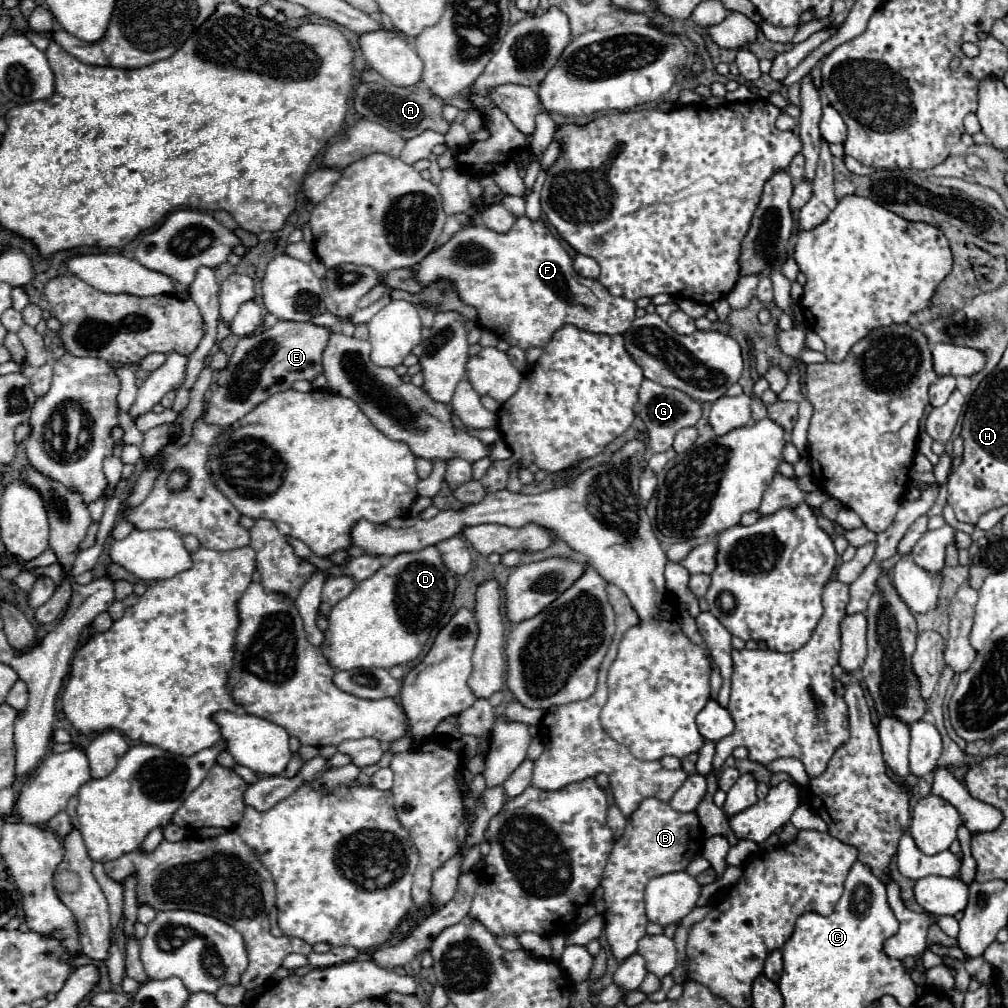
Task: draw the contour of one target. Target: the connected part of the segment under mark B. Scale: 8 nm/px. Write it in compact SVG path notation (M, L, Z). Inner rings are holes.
M645 799L639 809L627 819L623 837L613 845L607 867L603 871L603 901L605 901L605 935L607 943L619 963L637 951L637 943L645 937L645 885L649 879L685 871L685 867L703 849L703 829L695 813L679 813L659 799Z

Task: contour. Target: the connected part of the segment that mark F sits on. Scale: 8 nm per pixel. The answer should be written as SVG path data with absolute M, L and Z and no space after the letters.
M519 217L509 233L495 233L485 227L463 227L455 233L441 249L431 251L417 269L417 283L423 287L433 279L449 279L455 283L459 297L473 305L479 311L479 323L493 331L497 337L507 341L509 345L529 349L529 347L545 347L553 333L571 323L579 329L617 335L625 333L635 319L635 301L627 301L623 297L611 295L597 279L579 277L573 269L573 261L559 243L557 237L541 221L531 221L527 217Z

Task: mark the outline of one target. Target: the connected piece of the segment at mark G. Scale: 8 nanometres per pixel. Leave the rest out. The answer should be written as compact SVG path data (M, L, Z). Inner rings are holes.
M645 379L641 383L641 389L639 389L637 413L639 413L641 421L645 423L645 431L647 431L647 437L649 437L649 449L653 453L659 453L659 451L671 449L675 433L679 429L691 427L701 419L701 403L697 403L697 399L693 399L691 395L685 395L683 391L663 387L663 385L655 383L655 381Z

